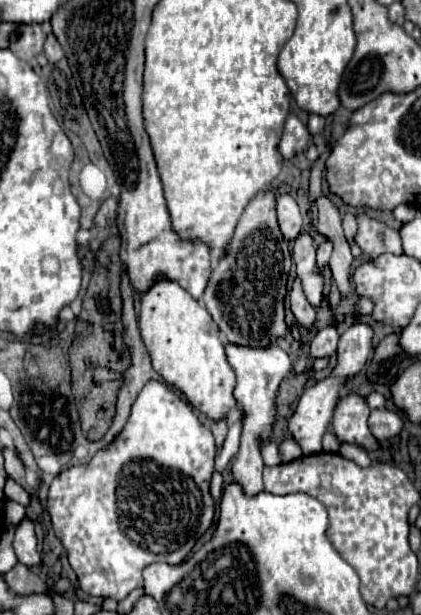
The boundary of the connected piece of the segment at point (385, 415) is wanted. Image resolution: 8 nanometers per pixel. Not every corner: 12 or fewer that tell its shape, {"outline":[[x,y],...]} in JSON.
{"outline":[[373,409],[369,427],[379,441],[399,435],[405,419],[397,411]]}

